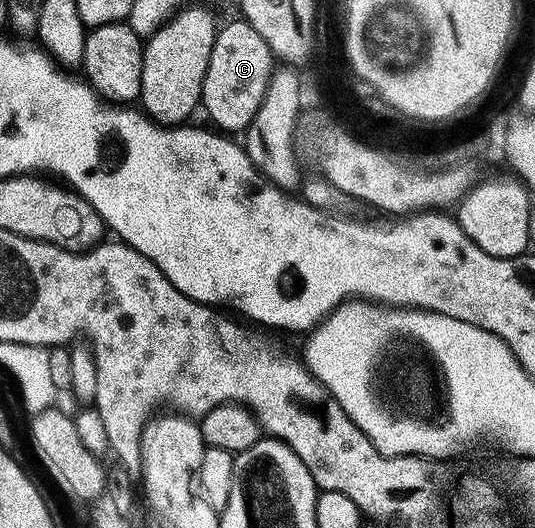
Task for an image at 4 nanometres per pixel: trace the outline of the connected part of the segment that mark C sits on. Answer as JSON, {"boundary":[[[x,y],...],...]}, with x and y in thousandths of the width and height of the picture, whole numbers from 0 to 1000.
{"boundary":[[[439,38],[406,53],[374,182],[378,206],[389,212],[391,225],[398,229],[391,231],[426,256],[441,256],[462,244],[475,218],[482,218],[482,203],[490,199],[497,165],[512,136],[512,110],[497,74],[490,74],[490,66],[482,66],[464,40]]]}

